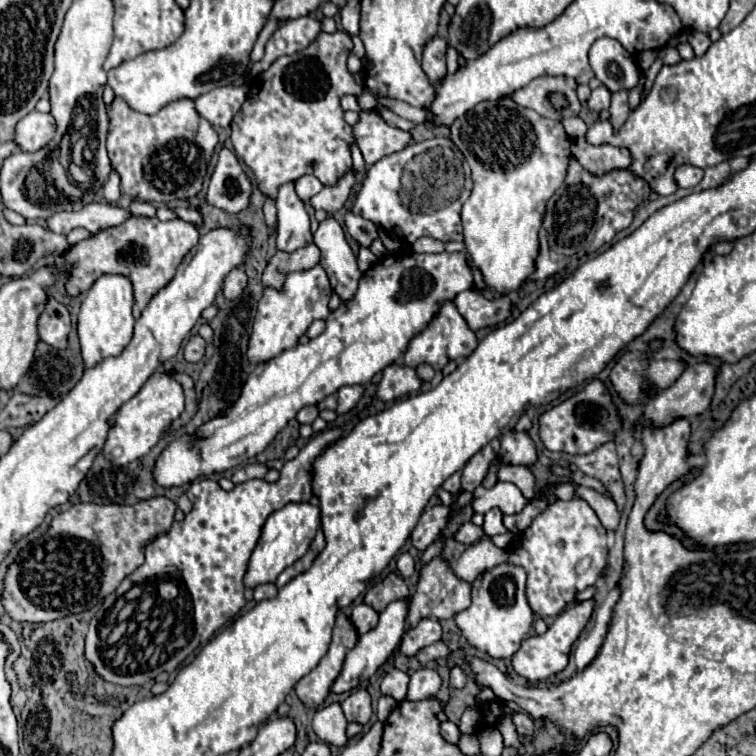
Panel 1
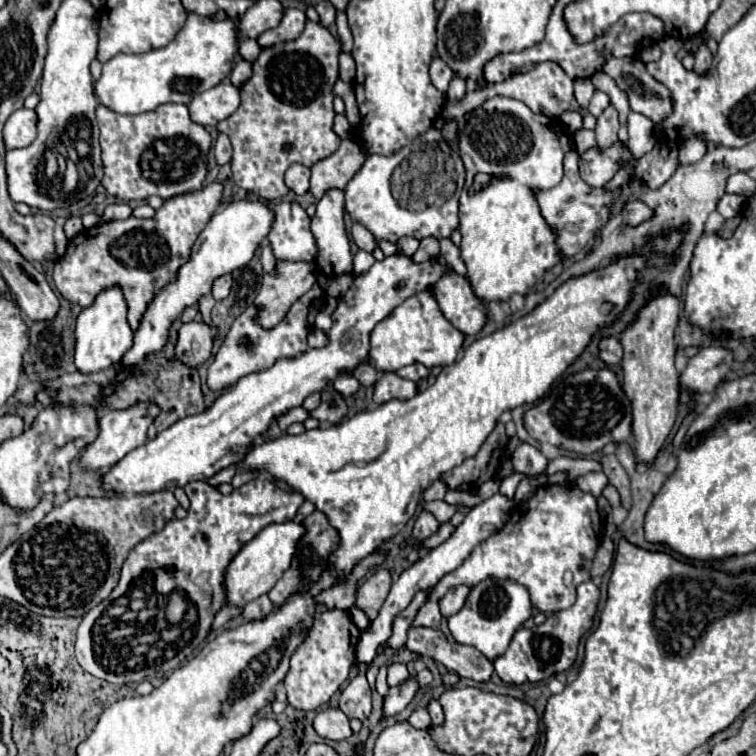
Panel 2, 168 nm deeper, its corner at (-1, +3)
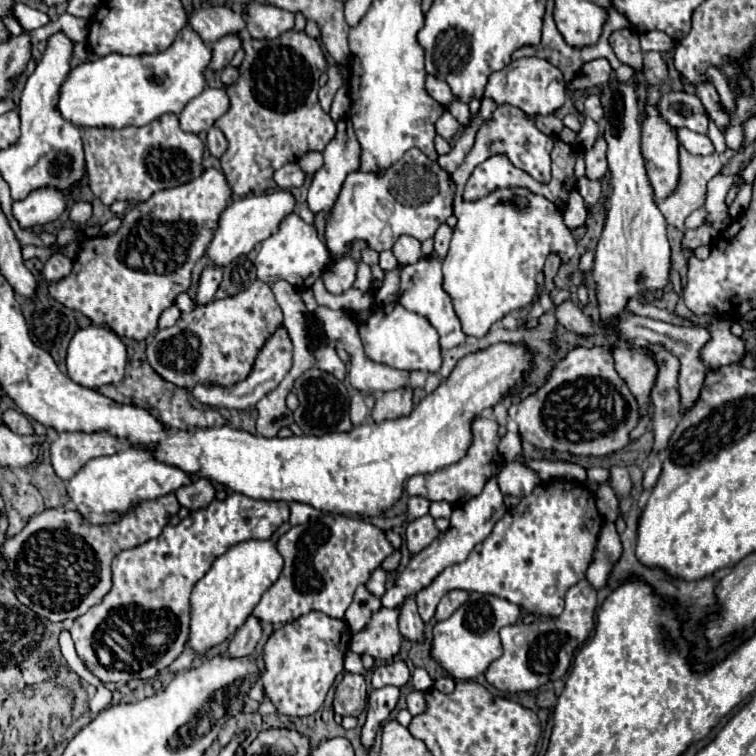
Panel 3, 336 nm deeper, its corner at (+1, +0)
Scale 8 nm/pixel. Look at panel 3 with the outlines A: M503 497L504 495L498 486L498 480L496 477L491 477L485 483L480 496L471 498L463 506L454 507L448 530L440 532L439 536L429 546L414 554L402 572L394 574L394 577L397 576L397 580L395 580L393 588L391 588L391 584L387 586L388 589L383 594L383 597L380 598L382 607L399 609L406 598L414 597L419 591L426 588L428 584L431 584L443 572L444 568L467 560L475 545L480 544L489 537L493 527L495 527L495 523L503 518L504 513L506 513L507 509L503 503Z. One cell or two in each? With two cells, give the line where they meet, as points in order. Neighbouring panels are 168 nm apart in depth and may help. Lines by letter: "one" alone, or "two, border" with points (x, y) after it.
A: one

